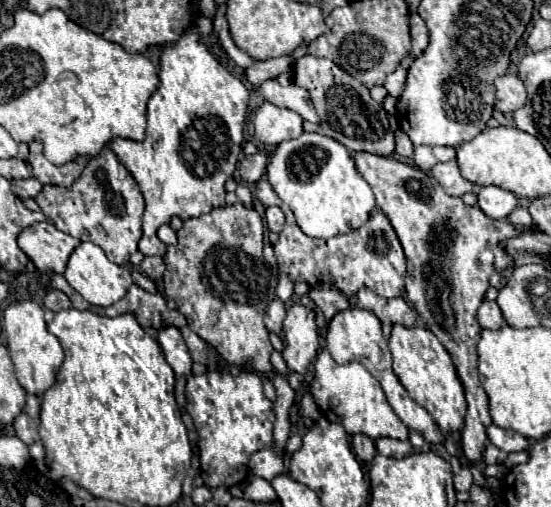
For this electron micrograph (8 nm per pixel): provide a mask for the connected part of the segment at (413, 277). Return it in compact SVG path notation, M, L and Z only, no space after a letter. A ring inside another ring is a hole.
M357 153L355 155L355 165L357 171L363 175L363 179L371 185L375 199L377 199L377 207L383 209L383 213L389 217L403 249L405 249L405 257L407 257L407 277L405 277L405 289L407 289L407 297L413 303L415 311L421 315L421 319L427 323L427 327L433 331L433 335L443 343L443 347L447 349L447 353L451 355L457 375L463 383L465 389L465 397L467 397L467 415L465 415L465 429L461 435L461 445L463 445L463 453L471 463L477 463L483 457L485 451L485 443L487 443L487 427L493 423L491 415L489 415L489 399L485 389L479 383L477 377L477 341L481 337L481 327L477 323L477 309L485 297L485 291L489 287L489 277L493 273L493 269L499 267L509 267L513 265L511 257L499 249L499 241L517 235L519 231L507 223L507 219L489 219L479 207L471 207L465 205L461 201L461 197L451 197L443 191L443 187L439 187L439 183L435 183L433 177L429 177L427 173L423 173L417 167L405 165L397 159L391 157L381 157L381 155L373 155L373 153ZM483 249L493 251L495 257L503 257L501 261L495 263L481 263L479 255Z

